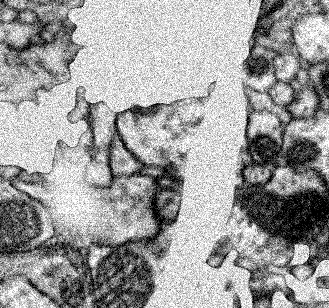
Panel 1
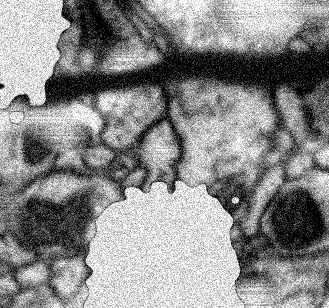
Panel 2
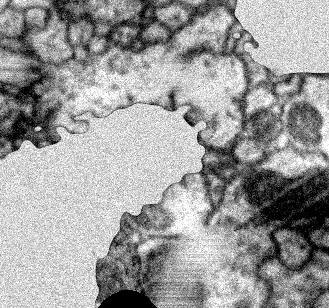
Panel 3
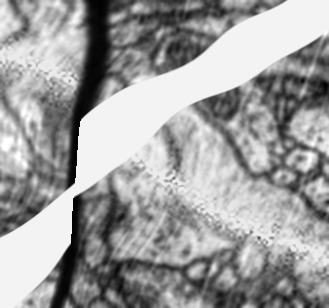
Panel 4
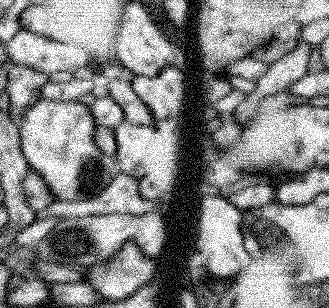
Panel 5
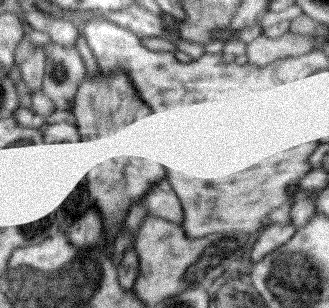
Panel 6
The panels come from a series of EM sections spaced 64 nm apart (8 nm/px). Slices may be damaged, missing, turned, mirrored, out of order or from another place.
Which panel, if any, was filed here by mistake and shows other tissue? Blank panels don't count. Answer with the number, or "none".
4

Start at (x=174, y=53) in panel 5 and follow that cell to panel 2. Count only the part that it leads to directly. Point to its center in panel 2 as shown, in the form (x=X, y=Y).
(x=220, y=110)

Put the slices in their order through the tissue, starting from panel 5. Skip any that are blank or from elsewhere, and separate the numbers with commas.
5, 2, 3, 6, 1

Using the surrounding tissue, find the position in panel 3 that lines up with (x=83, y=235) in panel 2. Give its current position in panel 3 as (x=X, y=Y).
(x=268, y=211)

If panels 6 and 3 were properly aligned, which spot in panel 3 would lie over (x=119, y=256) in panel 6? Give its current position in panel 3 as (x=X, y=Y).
(x=221, y=177)

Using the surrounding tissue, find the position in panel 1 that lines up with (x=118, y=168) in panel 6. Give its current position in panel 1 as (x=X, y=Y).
(x=167, y=131)

